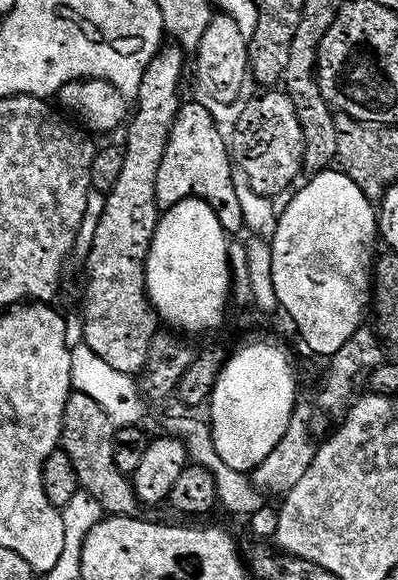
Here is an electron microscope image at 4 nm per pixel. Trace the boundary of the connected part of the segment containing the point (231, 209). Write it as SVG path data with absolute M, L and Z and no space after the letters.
M180 104L179 114L175 117L173 131L169 135L169 147L165 147L165 159L161 163L161 171L157 171L157 203L160 210L166 211L182 201L203 201L215 212L221 227L229 235L239 235L245 226L241 215L241 199L237 199L237 187L233 183L233 158L228 138L223 137L220 122L215 120L214 112L203 105Z

